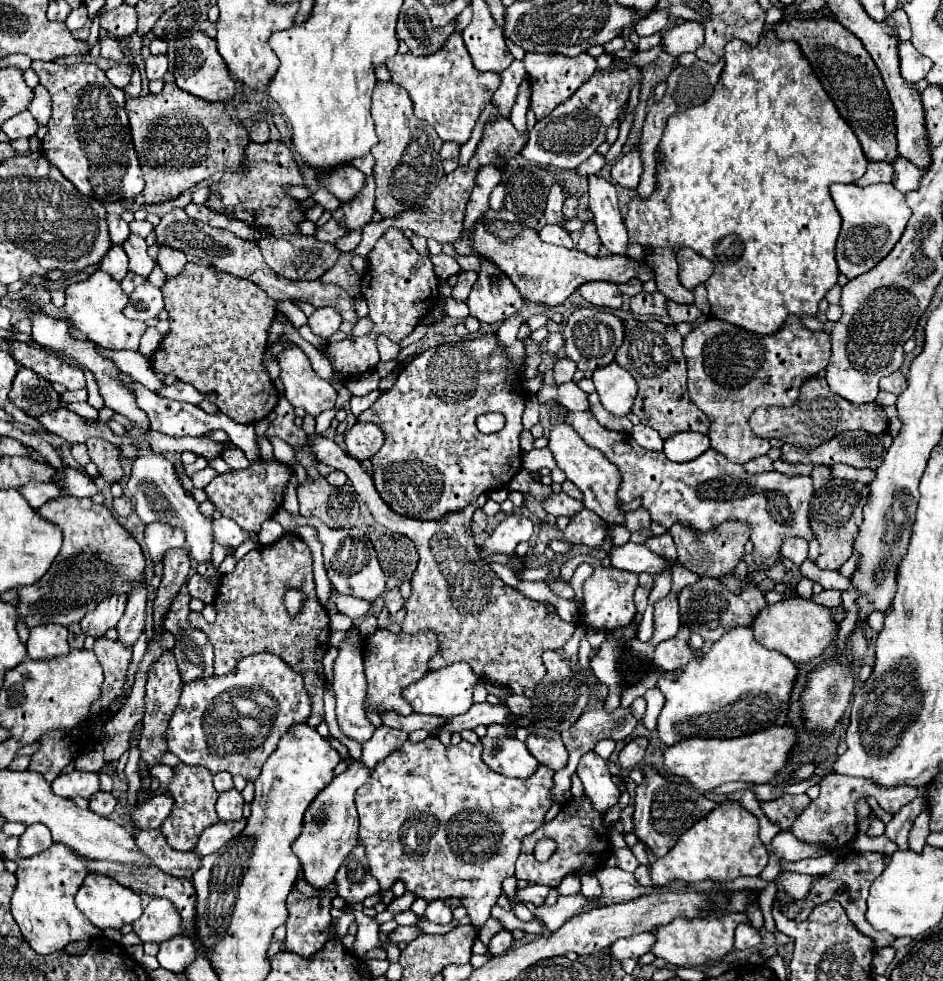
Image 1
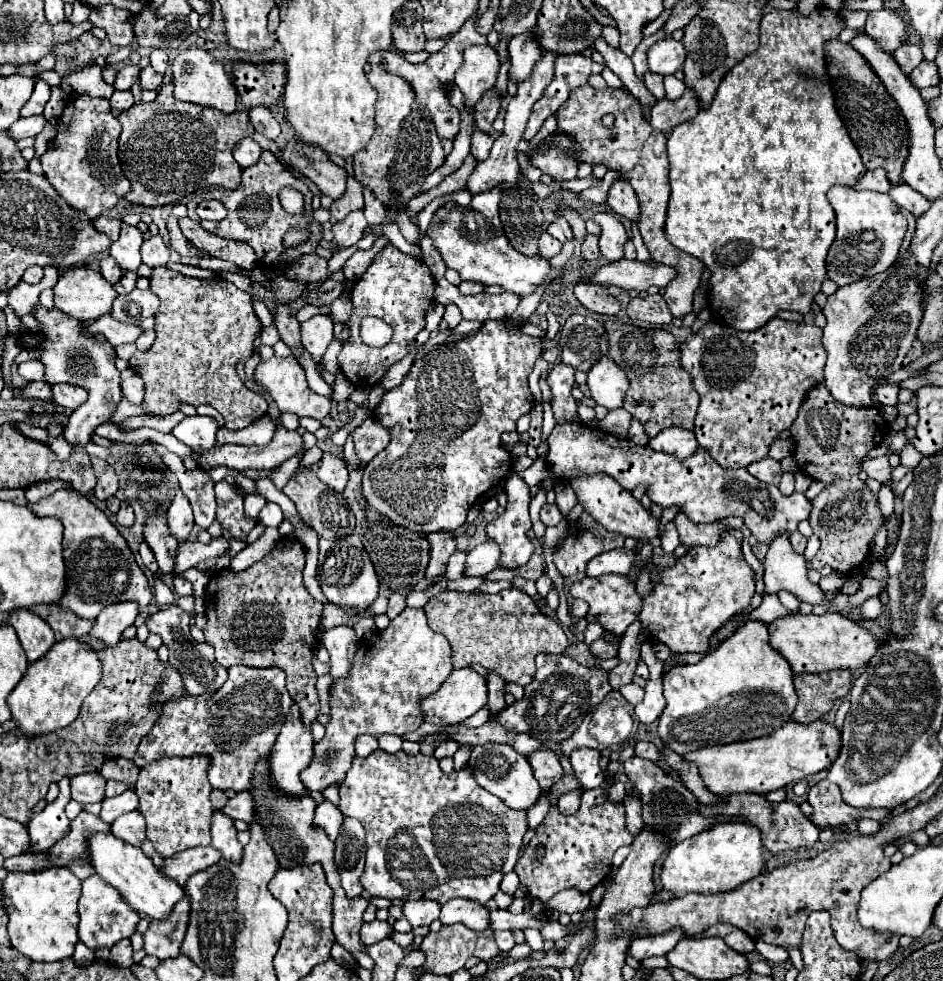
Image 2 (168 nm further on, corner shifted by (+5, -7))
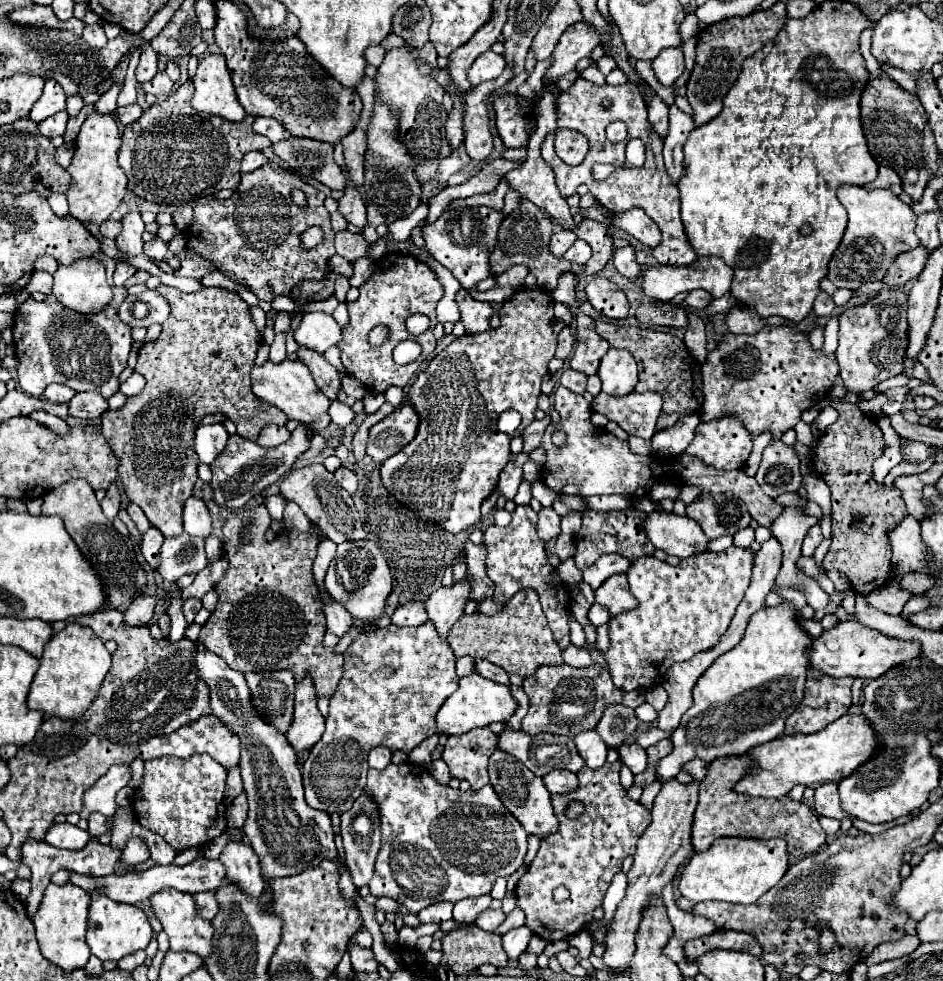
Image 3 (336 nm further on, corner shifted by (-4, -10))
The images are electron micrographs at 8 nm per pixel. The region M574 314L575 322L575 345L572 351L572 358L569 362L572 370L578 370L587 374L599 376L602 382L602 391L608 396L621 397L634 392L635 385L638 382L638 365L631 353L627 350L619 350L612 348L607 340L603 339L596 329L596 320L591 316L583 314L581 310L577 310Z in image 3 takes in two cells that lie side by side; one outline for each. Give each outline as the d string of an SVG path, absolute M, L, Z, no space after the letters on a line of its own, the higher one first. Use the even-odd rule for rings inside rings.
M577 310L574 314L575 345L569 362L572 370L578 370L588 377L597 375L600 362L609 351L611 344L603 339L596 329L596 320Z
M609 348L596 376L601 379L604 394L615 397L629 395L638 382L638 365L627 350Z

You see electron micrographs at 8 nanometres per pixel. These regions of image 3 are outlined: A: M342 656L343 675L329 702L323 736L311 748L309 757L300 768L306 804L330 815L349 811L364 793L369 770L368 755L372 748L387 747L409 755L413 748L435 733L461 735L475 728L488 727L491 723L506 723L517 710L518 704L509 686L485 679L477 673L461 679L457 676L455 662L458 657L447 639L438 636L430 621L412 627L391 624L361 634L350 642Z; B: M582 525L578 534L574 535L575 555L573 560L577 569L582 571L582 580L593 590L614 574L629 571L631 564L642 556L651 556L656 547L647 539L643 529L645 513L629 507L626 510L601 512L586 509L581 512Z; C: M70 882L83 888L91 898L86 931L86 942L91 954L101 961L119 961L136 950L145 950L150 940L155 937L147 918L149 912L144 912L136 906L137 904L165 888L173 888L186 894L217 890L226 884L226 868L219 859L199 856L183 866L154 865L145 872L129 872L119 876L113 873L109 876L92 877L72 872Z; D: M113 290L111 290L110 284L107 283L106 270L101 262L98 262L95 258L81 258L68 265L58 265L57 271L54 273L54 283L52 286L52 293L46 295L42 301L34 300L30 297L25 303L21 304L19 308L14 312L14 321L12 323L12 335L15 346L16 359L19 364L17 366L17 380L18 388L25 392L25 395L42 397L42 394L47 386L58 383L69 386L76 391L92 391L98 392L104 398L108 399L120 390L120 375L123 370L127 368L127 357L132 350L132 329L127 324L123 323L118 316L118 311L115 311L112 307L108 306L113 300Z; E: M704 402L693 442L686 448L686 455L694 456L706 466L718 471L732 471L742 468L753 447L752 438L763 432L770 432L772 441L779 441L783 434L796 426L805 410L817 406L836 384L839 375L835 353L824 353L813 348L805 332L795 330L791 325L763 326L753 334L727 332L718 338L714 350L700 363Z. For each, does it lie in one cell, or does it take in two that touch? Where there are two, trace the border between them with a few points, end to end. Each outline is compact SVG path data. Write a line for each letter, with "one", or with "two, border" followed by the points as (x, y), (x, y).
A: two, border (459, 678), (457, 687), (437, 709), (435, 727), (438, 732)
B: two, border (632, 562), (615, 552), (604, 553), (582, 571)
C: two, border (88, 893), (91, 890), (97, 889), (111, 899), (135, 905)
D: two, border (52, 293), (65, 307), (80, 313), (94, 314), (107, 306)
E: two, border (701, 422), (717, 419), (724, 415), (734, 415), (742, 422), (744, 428), (752, 437)

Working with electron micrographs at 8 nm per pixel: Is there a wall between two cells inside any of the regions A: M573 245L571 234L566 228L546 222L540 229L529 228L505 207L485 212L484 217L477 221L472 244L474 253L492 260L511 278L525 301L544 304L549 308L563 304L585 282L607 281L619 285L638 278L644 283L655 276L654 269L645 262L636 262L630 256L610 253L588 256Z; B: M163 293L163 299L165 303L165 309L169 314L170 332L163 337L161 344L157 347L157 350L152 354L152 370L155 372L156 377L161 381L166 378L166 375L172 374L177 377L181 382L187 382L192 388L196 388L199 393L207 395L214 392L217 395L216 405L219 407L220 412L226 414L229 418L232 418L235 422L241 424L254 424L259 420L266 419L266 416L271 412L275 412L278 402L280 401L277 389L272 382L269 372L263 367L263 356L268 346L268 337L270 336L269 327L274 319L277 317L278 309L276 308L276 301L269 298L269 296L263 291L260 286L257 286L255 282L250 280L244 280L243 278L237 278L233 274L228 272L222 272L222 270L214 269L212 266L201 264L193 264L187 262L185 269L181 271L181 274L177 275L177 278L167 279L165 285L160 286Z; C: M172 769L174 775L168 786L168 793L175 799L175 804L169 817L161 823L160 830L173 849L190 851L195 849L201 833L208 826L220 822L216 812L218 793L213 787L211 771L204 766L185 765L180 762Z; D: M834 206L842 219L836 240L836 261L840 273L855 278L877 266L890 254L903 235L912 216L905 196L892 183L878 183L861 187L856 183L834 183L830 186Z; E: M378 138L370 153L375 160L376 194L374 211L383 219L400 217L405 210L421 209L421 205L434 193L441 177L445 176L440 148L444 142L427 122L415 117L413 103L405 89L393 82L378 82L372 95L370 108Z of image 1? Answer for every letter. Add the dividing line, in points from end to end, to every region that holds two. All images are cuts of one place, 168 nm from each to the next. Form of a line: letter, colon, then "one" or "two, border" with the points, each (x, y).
A: two, border (538, 229), (538, 236), (543, 241), (573, 248)
B: one
C: one
D: one
E: one

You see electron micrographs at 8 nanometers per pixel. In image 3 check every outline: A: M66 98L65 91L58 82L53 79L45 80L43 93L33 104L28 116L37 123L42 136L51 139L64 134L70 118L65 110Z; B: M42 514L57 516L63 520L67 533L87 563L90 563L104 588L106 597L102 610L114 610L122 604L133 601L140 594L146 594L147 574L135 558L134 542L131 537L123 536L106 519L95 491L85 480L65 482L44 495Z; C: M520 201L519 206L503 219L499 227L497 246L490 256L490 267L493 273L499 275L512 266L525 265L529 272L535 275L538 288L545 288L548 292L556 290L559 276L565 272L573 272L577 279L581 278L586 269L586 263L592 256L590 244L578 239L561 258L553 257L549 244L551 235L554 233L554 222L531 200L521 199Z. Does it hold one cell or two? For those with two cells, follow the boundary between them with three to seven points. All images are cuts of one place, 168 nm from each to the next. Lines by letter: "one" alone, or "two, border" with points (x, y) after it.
A: two, border (64, 110), (61, 109), (37, 123)
B: one
C: two, border (561, 257), (564, 257), (569, 262), (583, 263), (585, 265)

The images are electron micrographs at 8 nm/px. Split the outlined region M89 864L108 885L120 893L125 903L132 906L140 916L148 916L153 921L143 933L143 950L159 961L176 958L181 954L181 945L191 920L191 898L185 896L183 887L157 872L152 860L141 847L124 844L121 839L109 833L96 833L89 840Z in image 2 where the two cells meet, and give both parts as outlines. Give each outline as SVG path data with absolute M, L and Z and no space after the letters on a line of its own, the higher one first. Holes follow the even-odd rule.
M96 833L89 840L90 861L89 864L108 885L120 893L125 903L132 906L140 916L148 916L152 920L166 921L175 909L176 903L185 897L183 887L175 881L169 880L157 872L152 860L144 854L141 847L124 844L121 839L109 833Z
M185 896L172 910L169 920L153 920L143 933L143 950L159 961L176 958L181 954L181 945L191 920L191 898Z

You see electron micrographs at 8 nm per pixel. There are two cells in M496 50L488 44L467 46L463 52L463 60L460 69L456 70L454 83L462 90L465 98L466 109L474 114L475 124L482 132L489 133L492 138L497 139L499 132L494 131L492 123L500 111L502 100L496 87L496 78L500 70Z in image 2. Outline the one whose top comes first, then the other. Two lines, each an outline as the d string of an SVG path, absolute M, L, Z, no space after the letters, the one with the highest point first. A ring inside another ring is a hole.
M475 44L464 49L462 65L456 70L454 83L464 93L466 109L475 108L475 103L479 101L481 94L495 85L500 65L496 50L488 44Z
M496 87L485 90L485 93L481 94L479 101L475 103L475 108L471 109L474 114L475 124L480 128L482 132L489 133L492 138L497 139L499 132L494 131L492 123L500 111L502 100Z

